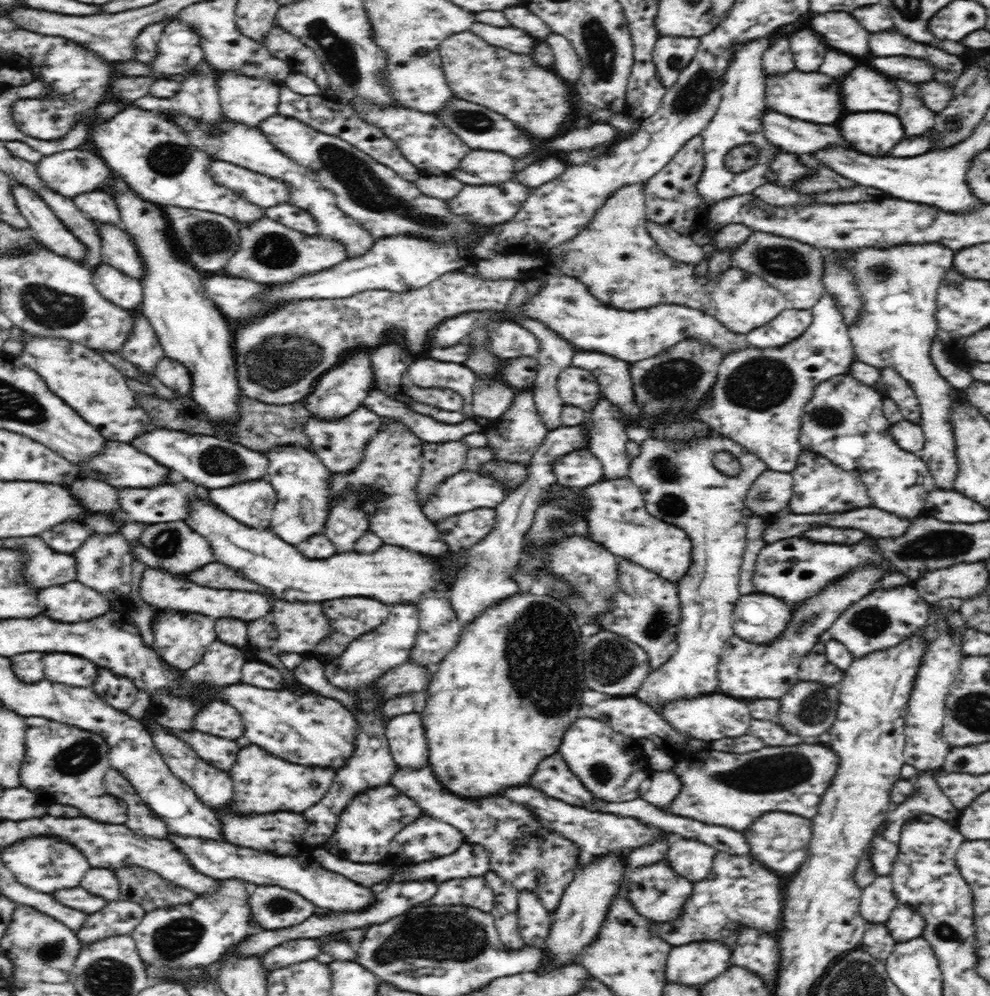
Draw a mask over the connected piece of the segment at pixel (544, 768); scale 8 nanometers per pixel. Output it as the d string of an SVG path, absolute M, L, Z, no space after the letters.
M560 754L548 756L546 760L540 762L536 768L530 784L538 790L542 790L550 798L558 798L566 804L574 806L592 806L596 802L594 793L588 792L586 786L570 772L566 762L562 760Z

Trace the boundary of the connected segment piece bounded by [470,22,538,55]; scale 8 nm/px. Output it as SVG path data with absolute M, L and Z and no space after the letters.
M482 22L472 24L470 31L492 46L508 48L508 50L520 54L530 55L536 40L538 40L525 30L520 30L520 28L512 26L496 27L490 26L490 24L482 24Z

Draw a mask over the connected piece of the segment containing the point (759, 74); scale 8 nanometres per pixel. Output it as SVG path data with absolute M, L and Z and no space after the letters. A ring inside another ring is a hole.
M764 38L746 42L734 52L731 65L722 76L724 79L719 88L722 98L718 110L700 134L703 138L704 168L696 183L696 190L708 207L732 196L750 194L754 189L768 183L768 177L764 176L770 170L771 161L781 150L766 139L762 130L762 116L768 107L762 58L767 48L768 40ZM741 144L751 144L759 150L758 163L746 171L734 173L724 165L724 158L732 148Z

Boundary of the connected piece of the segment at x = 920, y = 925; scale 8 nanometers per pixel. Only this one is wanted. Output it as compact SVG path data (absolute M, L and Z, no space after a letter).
M899 904L890 914L890 918L884 922L884 925L888 927L892 938L899 943L922 937L926 923L924 923L924 917L918 908L913 908L908 904Z

